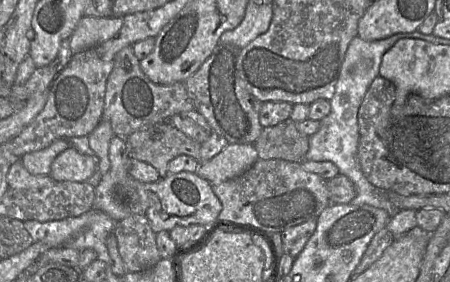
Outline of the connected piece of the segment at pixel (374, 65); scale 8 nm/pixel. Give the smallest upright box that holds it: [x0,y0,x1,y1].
[304,31,426,217]

